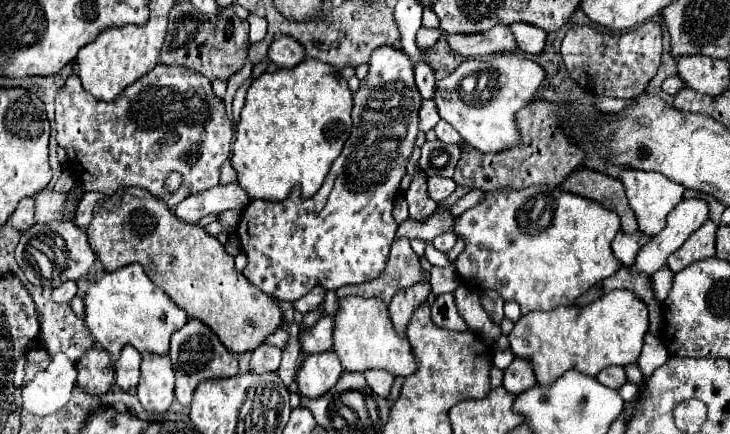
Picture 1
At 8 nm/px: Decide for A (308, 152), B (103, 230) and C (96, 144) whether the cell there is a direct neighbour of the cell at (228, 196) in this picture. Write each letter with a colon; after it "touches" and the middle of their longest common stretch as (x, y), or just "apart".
A: touches (245, 191)
B: touches (182, 219)
C: touches (194, 193)

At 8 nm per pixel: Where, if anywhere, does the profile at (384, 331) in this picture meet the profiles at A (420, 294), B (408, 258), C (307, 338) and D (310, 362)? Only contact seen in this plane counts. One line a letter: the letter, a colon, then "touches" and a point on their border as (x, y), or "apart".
A: touches (392, 323)
B: touches (365, 297)
C: touches (332, 331)
D: touches (338, 359)

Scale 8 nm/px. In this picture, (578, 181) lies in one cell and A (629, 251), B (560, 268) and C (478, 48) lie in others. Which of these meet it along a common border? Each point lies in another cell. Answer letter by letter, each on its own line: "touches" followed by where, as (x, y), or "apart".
A: touches (626, 232)
B: touches (594, 201)
C: apart

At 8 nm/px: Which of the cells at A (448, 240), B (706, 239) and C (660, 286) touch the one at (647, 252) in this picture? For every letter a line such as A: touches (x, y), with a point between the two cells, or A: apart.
A: apart
B: touches (684, 242)
C: touches (658, 270)

